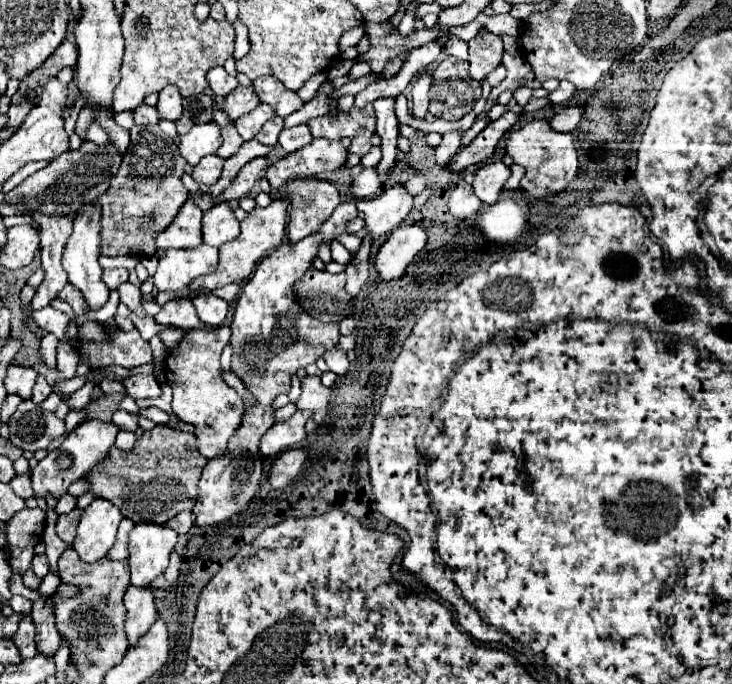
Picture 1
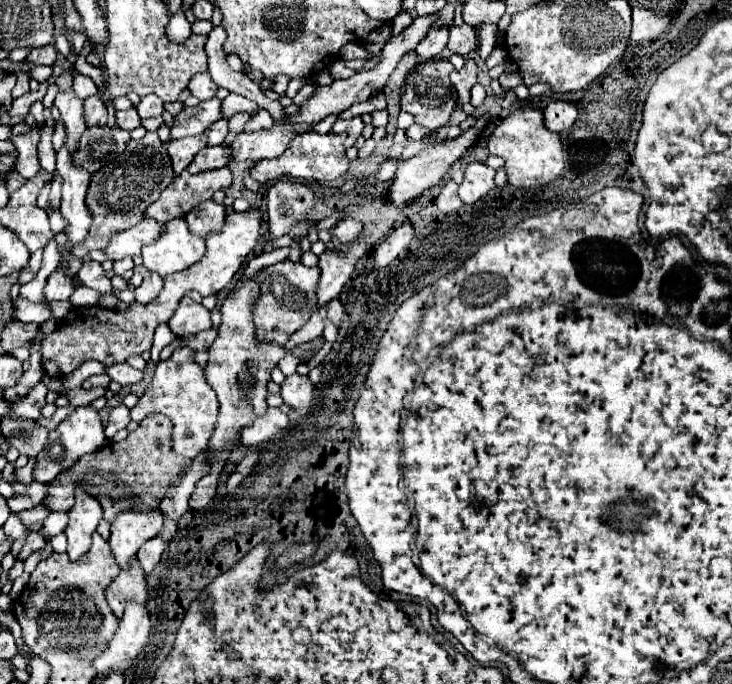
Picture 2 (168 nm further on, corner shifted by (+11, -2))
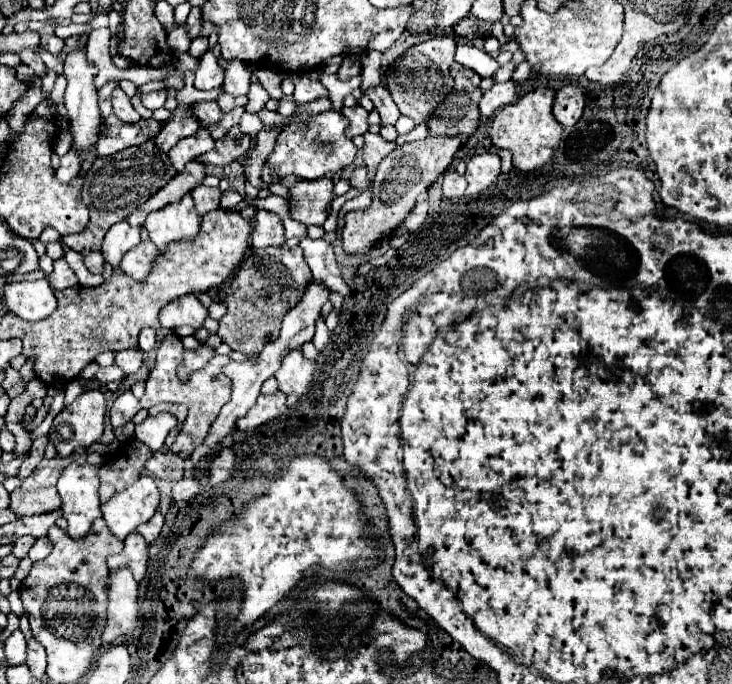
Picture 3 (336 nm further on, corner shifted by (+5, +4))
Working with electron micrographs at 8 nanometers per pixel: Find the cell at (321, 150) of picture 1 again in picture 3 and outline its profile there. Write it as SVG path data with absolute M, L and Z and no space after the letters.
M333 110L319 114L319 118L315 118L315 122L307 126L307 130L295 130L295 126L291 126L291 130L281 130L273 152L265 160L261 176L263 182L273 182L287 174L301 176L303 180L317 180L321 176L339 174L341 170L347 170L357 156L357 148L345 136L345 130L347 118L343 118L343 114Z

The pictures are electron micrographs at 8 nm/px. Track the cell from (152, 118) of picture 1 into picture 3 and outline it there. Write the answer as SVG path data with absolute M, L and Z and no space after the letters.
M119 84L113 88L111 100L113 100L113 114L115 114L119 120L129 122L129 124L141 120L141 116L139 116L139 114L135 112L135 108L131 106L131 98L121 90Z

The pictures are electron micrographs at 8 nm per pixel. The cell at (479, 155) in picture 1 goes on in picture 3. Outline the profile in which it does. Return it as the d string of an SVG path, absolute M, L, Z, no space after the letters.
M429 136L419 142L403 144L395 148L377 168L373 182L373 204L365 210L353 210L345 214L345 226L341 230L341 242L347 254L365 252L377 240L395 232L395 228L407 218L415 206L415 198L425 192L453 162L457 150L461 148L459 136Z

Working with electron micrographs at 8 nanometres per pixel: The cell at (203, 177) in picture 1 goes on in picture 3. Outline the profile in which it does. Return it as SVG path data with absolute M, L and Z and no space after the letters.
M233 126L231 132L223 140L215 140L215 148L203 156L197 158L197 162L203 164L215 164L215 166L225 166L235 160L239 160L251 146L251 136L241 134L239 126Z

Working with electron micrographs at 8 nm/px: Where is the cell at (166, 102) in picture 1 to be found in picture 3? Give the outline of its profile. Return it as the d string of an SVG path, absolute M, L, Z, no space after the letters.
M157 90L157 92L143 94L143 96L141 96L141 102L143 102L145 108L149 108L149 110L157 110L157 108L163 108L165 98L167 98L167 92L165 92L165 90Z

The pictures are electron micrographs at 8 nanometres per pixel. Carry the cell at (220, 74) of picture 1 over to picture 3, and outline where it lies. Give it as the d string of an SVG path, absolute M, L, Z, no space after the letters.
M207 50L199 62L197 72L195 72L195 88L197 90L211 90L221 84L223 84L223 68L221 68L219 60Z

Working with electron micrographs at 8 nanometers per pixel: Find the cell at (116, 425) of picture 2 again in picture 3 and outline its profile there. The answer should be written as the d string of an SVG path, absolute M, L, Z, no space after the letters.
M129 390L123 392L123 394L119 394L119 396L111 402L111 408L109 408L109 418L111 418L113 428L125 426L139 410L141 410L139 400L137 400Z

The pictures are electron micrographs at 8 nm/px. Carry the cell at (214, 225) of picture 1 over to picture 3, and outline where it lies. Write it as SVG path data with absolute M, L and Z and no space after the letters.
M197 186L193 192L193 202L195 202L195 210L199 216L217 210L219 202L221 202L221 190L219 188L207 188L207 186Z

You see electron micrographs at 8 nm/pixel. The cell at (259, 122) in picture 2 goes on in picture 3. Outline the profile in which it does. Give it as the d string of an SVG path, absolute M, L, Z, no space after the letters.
M251 84L251 90L249 90L247 98L249 98L249 102L247 102L245 110L247 110L249 114L257 114L259 110L265 108L265 104L267 104L267 100L269 100L269 94L267 94L267 90L265 90L261 84Z

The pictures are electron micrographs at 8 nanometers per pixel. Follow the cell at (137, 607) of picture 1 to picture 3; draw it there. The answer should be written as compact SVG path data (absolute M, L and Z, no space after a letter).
M139 532L129 534L123 552L119 556L111 556L107 564L109 564L109 570L113 572L121 566L127 566L133 572L135 580L141 582L147 574L147 544L143 536Z

